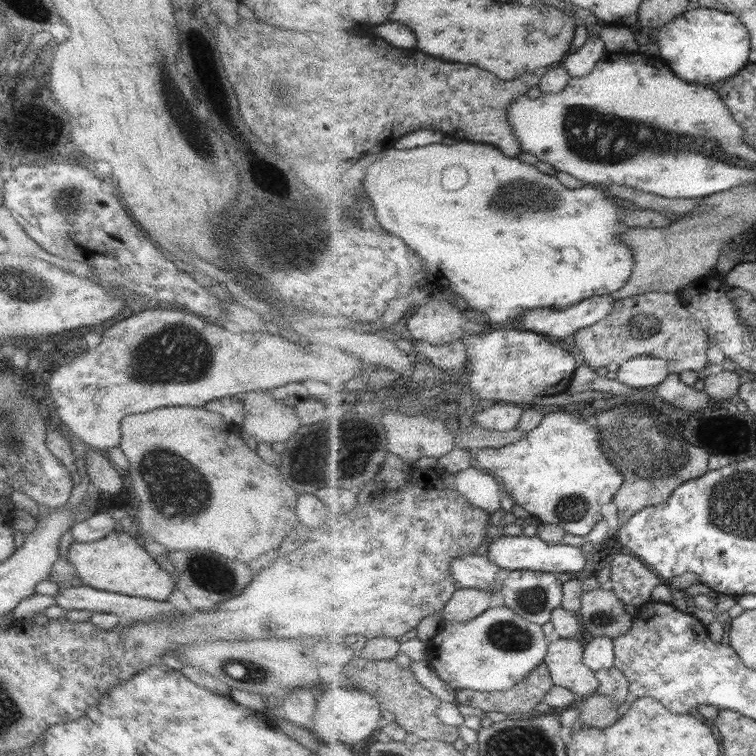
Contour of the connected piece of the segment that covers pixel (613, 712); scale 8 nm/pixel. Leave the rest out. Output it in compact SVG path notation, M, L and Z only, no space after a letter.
M595 694L578 703L581 717L575 728L592 727L607 728L613 726L619 718L619 703L609 695Z

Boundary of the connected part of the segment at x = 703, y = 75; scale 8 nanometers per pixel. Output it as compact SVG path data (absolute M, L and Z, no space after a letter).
M709 8L685 11L659 34L659 49L669 68L673 68L677 76L689 82L721 82L729 76L735 76L739 70L743 70L743 66L750 63L751 33L738 16L727 11Z

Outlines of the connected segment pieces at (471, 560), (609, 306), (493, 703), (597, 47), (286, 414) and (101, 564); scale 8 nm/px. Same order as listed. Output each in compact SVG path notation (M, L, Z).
M470 555L453 560L453 578L456 580L458 590L464 588L495 590L499 567L485 556Z
M613 295L593 296L563 310L536 308L528 310L517 322L517 329L533 331L559 342L578 330L597 324L618 304Z
M543 661L513 688L497 693L473 689L456 689L455 699L463 706L483 712L500 712L508 717L535 715L539 702L544 702L547 693L556 685L550 668Z
M600 36L588 37L577 52L567 57L564 68L571 72L570 76L575 76L575 78L589 76L606 51L606 44Z
M249 391L244 394L242 406L244 407L244 419L238 432L244 432L253 437L256 443L281 443L284 444L300 428L297 416L293 408L274 399L265 391Z
M113 530L93 542L69 542L67 561L75 567L81 582L95 590L166 601L175 588L175 577L159 567L126 530L123 533Z

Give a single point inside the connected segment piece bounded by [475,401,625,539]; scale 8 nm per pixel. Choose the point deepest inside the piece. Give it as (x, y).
(558, 473)

